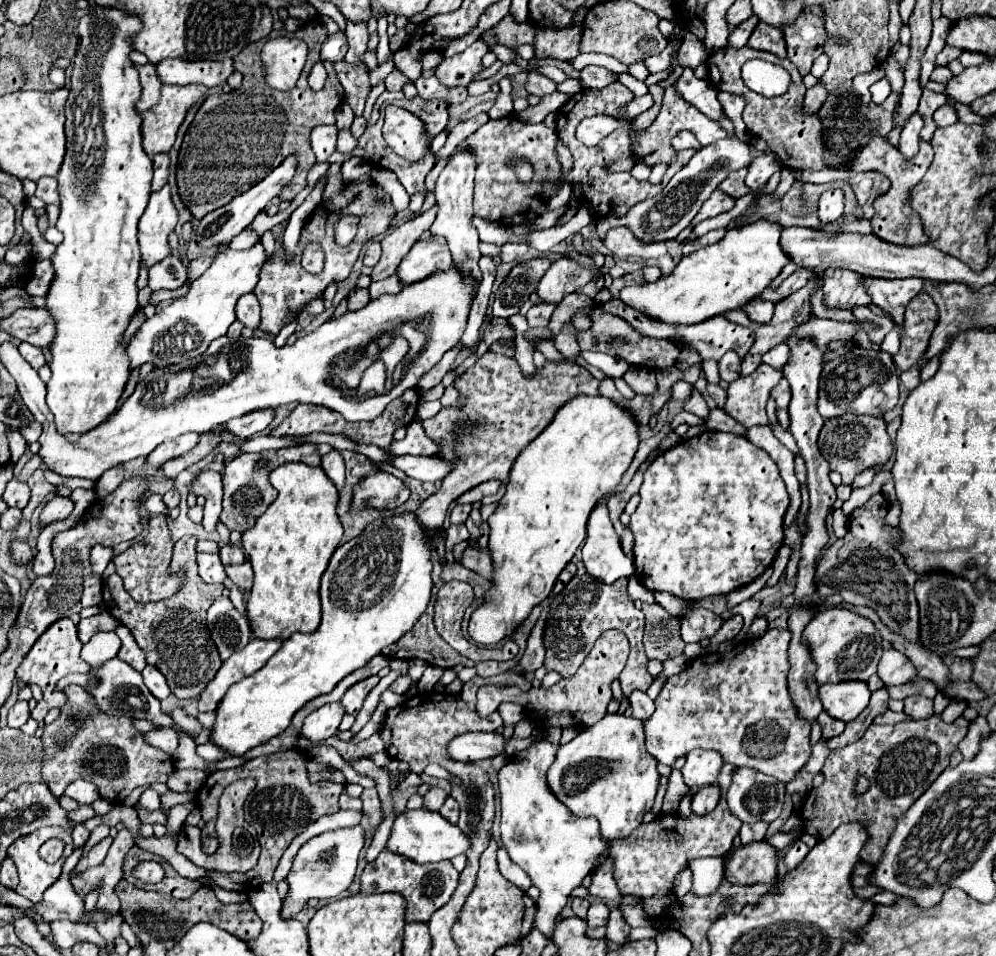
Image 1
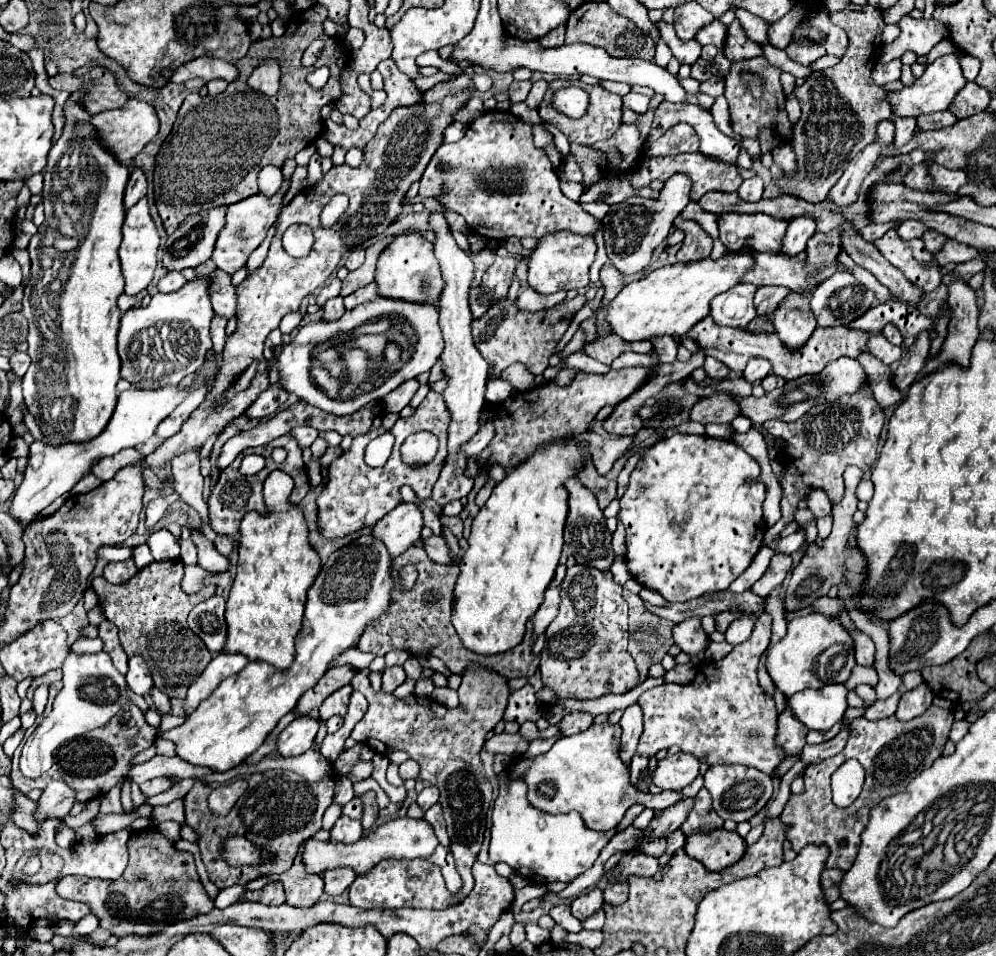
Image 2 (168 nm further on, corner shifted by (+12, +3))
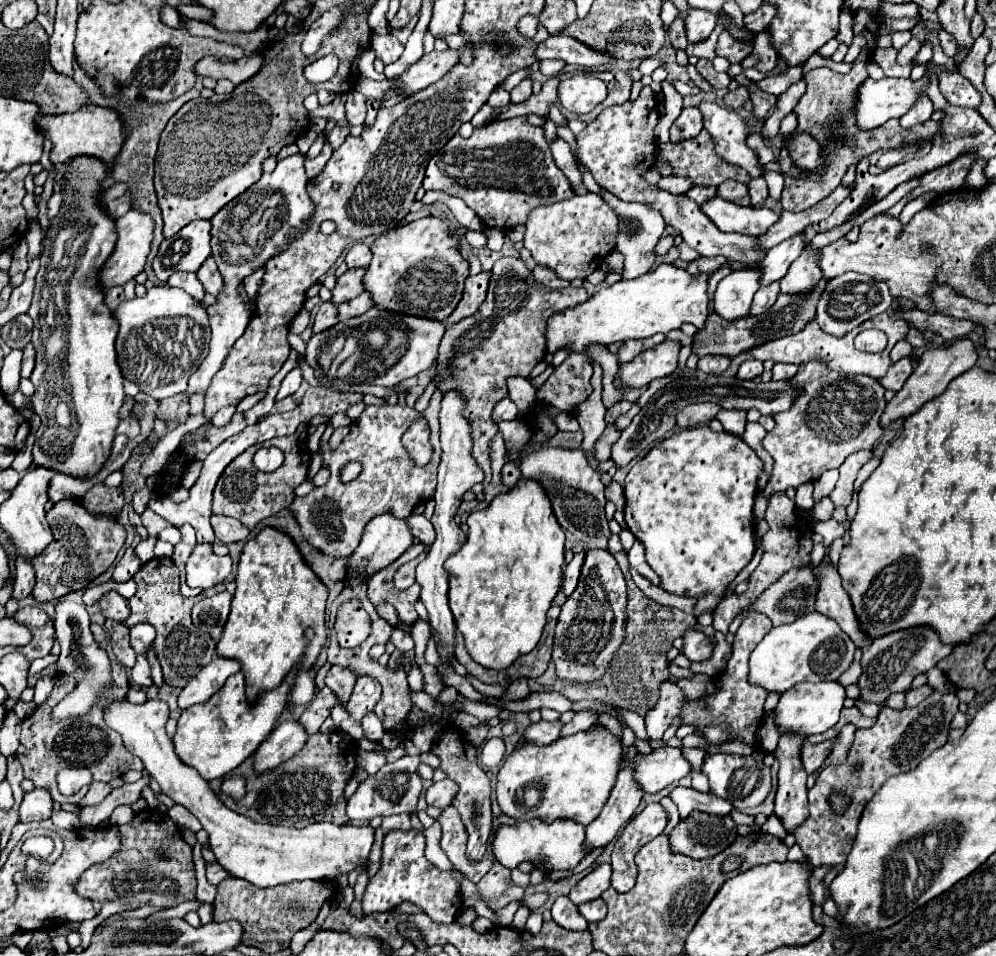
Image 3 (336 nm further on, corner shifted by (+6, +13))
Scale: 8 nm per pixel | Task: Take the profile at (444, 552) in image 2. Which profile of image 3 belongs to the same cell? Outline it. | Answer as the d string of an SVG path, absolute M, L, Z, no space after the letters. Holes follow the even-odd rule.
M412 513L412 515L406 519L406 523L408 523L408 527L410 527L412 537L416 537L416 539L422 541L422 543L434 543L434 527L432 527L432 523L430 523L424 515Z

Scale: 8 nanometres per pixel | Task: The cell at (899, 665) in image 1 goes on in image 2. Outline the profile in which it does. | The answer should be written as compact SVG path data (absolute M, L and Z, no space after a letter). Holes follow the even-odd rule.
M850 631L850 635L856 641L856 661L858 661L858 665L872 667L874 665L874 655L876 655L874 641L862 631Z

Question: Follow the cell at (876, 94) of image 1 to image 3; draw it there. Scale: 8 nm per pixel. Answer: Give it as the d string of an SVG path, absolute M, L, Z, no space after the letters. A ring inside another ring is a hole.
M912 37L912 39L910 39L910 43L908 43L908 45L904 45L904 47L898 51L896 61L898 61L900 65L908 65L908 63L910 63L910 59L912 59L912 57L916 57L916 53L920 51L920 47L922 47L922 41L920 41L920 39L916 39L916 37Z

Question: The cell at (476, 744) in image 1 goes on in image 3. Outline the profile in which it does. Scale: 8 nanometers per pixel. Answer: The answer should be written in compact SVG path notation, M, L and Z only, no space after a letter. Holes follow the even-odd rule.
M538 721L538 723L532 723L526 731L524 731L524 739L530 741L530 743L536 743L536 745L550 745L554 741L558 741L562 737L562 721Z

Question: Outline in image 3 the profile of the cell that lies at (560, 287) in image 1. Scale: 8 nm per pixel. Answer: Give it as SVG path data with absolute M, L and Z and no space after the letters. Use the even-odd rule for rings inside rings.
M596 193L574 195L566 201L554 205L540 205L530 211L526 221L524 247L532 253L538 265L552 267L562 279L586 279L596 271L606 255L614 251L614 241L618 235L618 213Z

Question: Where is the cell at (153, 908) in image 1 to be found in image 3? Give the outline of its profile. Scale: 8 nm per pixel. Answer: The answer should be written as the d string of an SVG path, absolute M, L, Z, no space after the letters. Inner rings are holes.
M144 809L134 815L134 819L126 825L120 825L122 849L110 861L96 863L86 869L76 883L76 891L82 897L96 901L120 901L142 905L158 905L158 907L174 907L180 901L194 901L196 897L196 877L192 863L192 847L182 841L180 827L168 817L166 811L160 809ZM164 847L168 859L158 859L156 849Z

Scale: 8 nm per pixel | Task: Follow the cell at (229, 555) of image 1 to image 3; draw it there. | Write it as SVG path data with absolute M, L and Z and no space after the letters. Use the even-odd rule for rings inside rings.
M212 515L212 529L216 533L216 539L224 545L234 541L244 541L250 535L250 531L240 521L226 515Z

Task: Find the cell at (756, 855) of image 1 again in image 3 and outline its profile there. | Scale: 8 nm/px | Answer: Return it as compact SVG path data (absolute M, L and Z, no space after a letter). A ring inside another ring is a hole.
M702 811L690 813L670 831L670 849L692 859L714 857L736 839L736 825L730 815L716 817Z

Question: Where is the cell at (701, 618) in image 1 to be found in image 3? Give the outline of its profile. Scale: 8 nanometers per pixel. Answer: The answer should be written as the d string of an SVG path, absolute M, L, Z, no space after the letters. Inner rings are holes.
M688 629L688 631L686 631L682 653L684 653L692 663L710 659L710 657L712 657L712 649L714 649L714 645L708 641L708 637L706 637L704 633L698 633L698 631L694 631L694 629Z

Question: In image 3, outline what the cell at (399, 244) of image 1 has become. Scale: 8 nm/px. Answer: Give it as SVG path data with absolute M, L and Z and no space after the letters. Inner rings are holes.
M348 269L342 277L338 277L336 287L332 289L332 303L338 307L340 303L346 303L354 297L358 297L364 287L362 287L362 277L364 277L364 269Z

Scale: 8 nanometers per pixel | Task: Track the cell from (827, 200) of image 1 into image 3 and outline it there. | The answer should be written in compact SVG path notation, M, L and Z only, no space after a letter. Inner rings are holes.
M802 233L782 241L780 245L776 245L772 249L768 249L766 251L766 261L762 261L760 285L766 287L774 281L780 281L788 273L788 267L792 265L792 261L798 259L802 249L804 249L804 235Z

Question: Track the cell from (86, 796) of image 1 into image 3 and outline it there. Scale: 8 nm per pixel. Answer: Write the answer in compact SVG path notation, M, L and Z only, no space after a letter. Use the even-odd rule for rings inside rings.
M34 789L24 795L20 805L20 819L22 823L28 821L42 821L48 819L52 813L52 797L46 789Z

